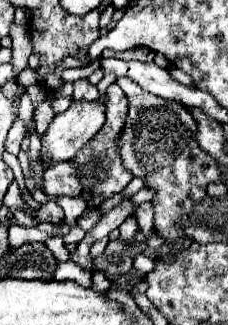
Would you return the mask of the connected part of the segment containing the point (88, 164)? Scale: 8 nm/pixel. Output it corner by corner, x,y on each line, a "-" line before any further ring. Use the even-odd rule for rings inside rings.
112,83
106,91
106,123
104,127
86,143
86,147
82,147
70,161
76,165
76,175
80,179
82,191
90,193
90,195
102,195
102,199
110,199
112,195
120,193
126,189
126,185
134,179
132,173
122,165
122,157
118,153
118,141
126,123
126,115
128,115
128,99
124,95
124,91

